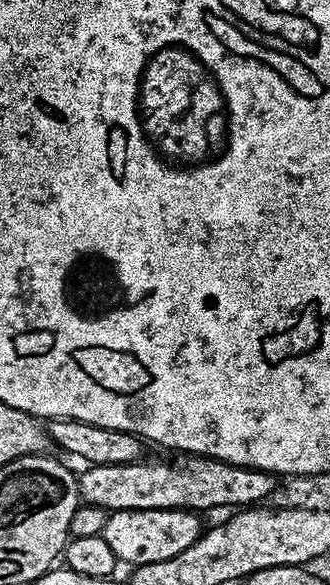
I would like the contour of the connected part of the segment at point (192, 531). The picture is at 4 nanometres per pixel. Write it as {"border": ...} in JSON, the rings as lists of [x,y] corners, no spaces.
{"border":[[[167,508],[166,510],[118,510],[109,512],[104,523],[103,537],[106,546],[116,555],[121,565],[135,566],[149,564],[150,562],[163,562],[165,558],[174,558],[174,554],[182,554],[188,546],[194,546],[194,542],[202,535],[200,528],[201,517],[191,510],[183,508]]]}

